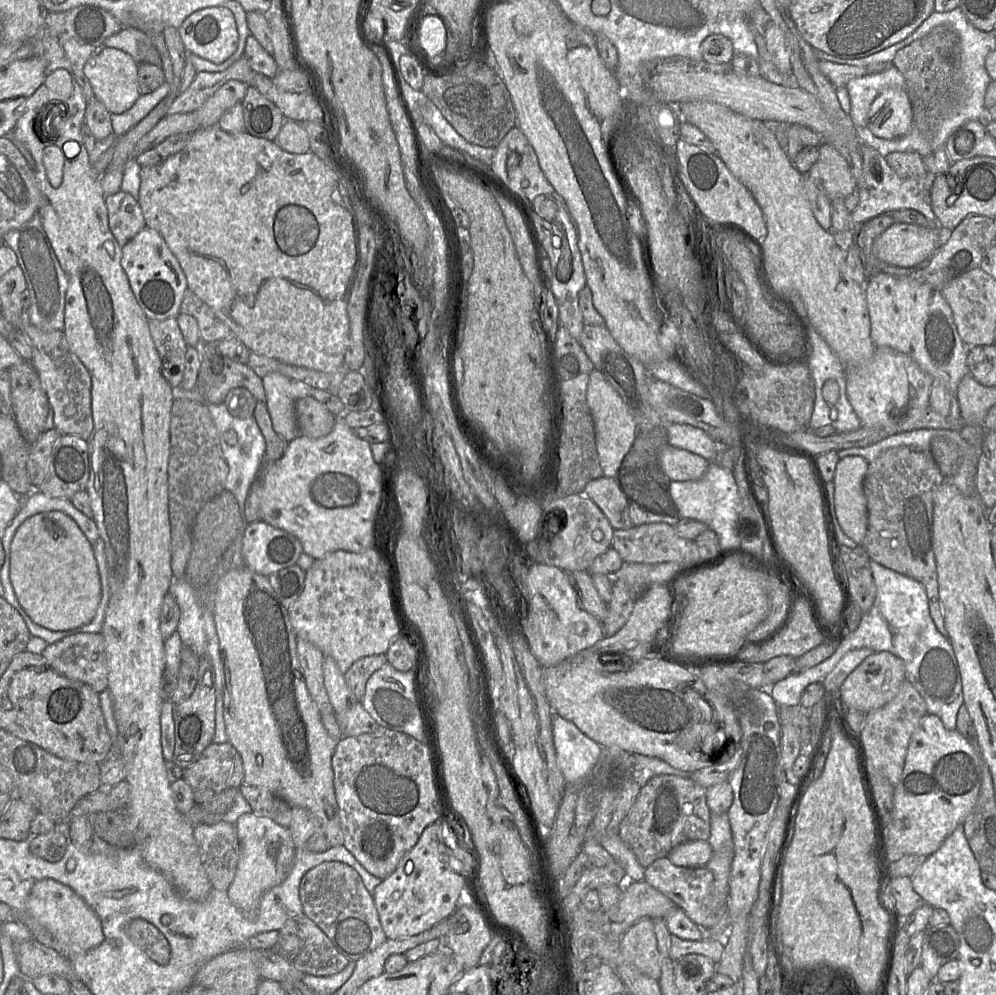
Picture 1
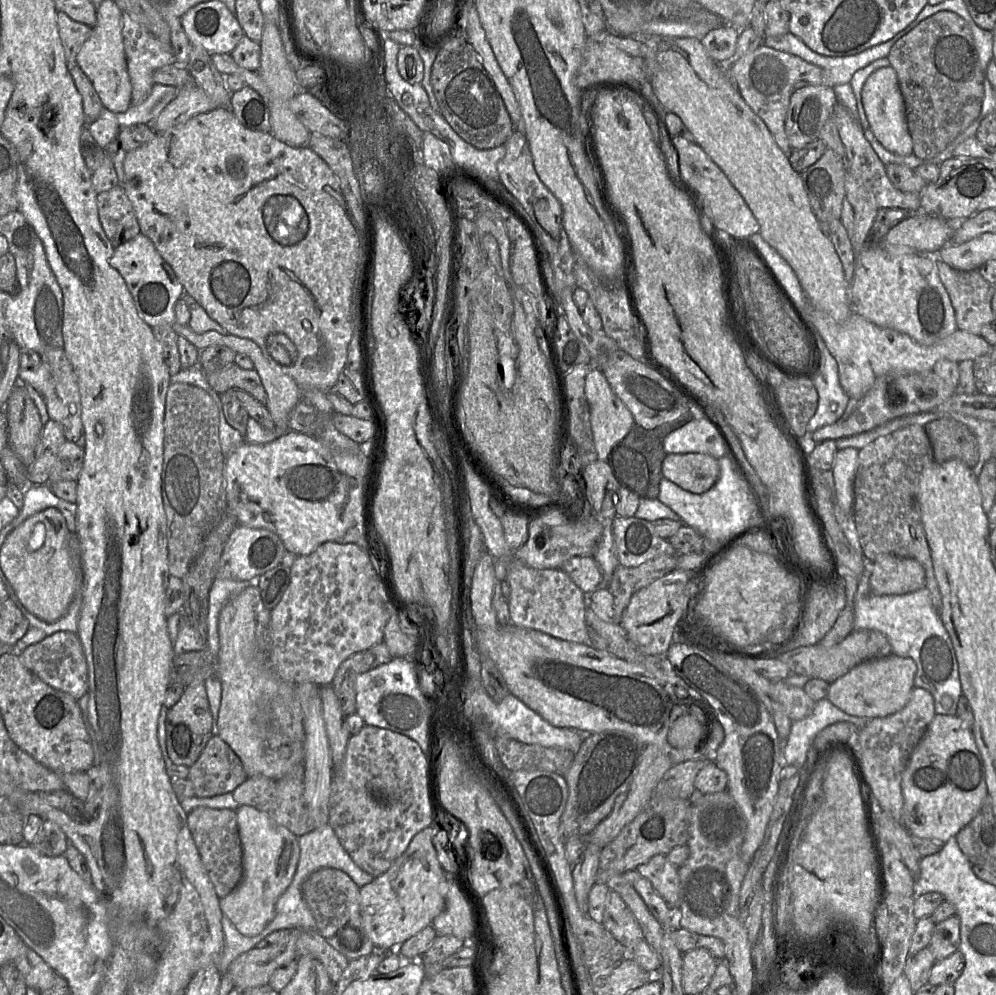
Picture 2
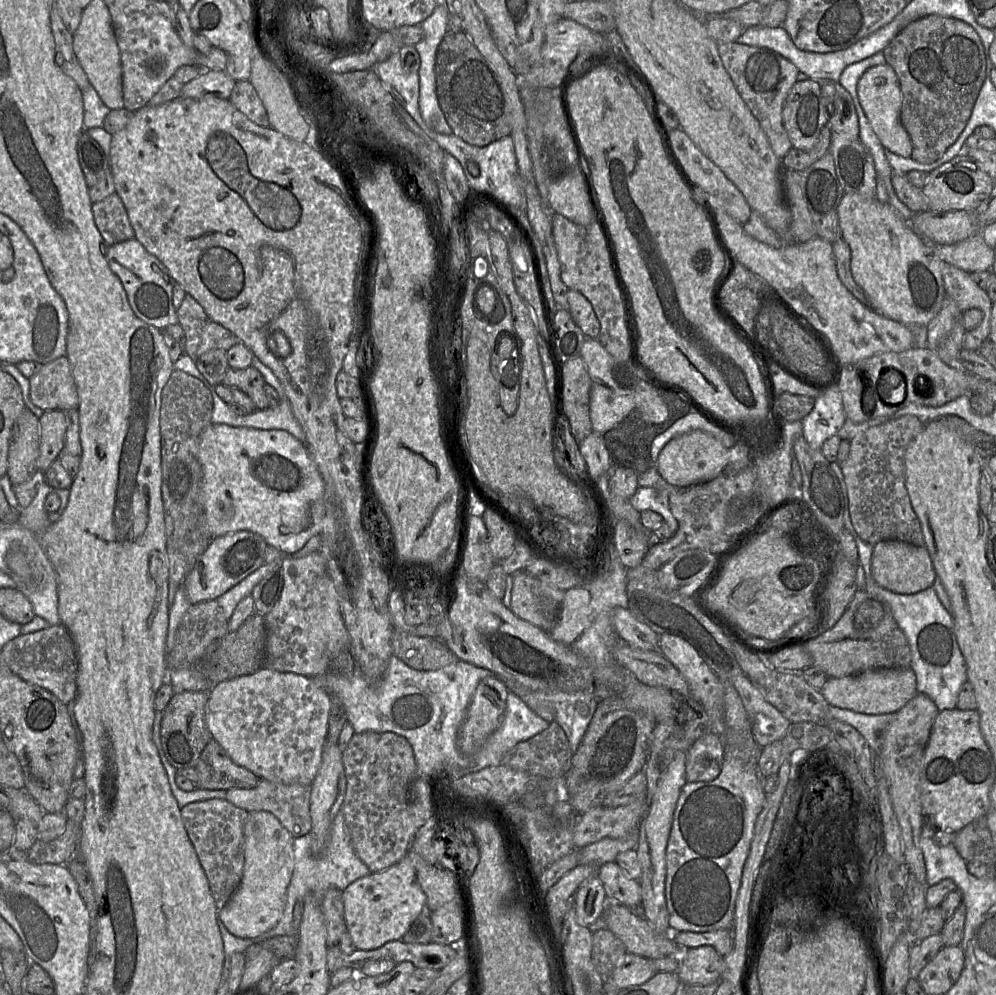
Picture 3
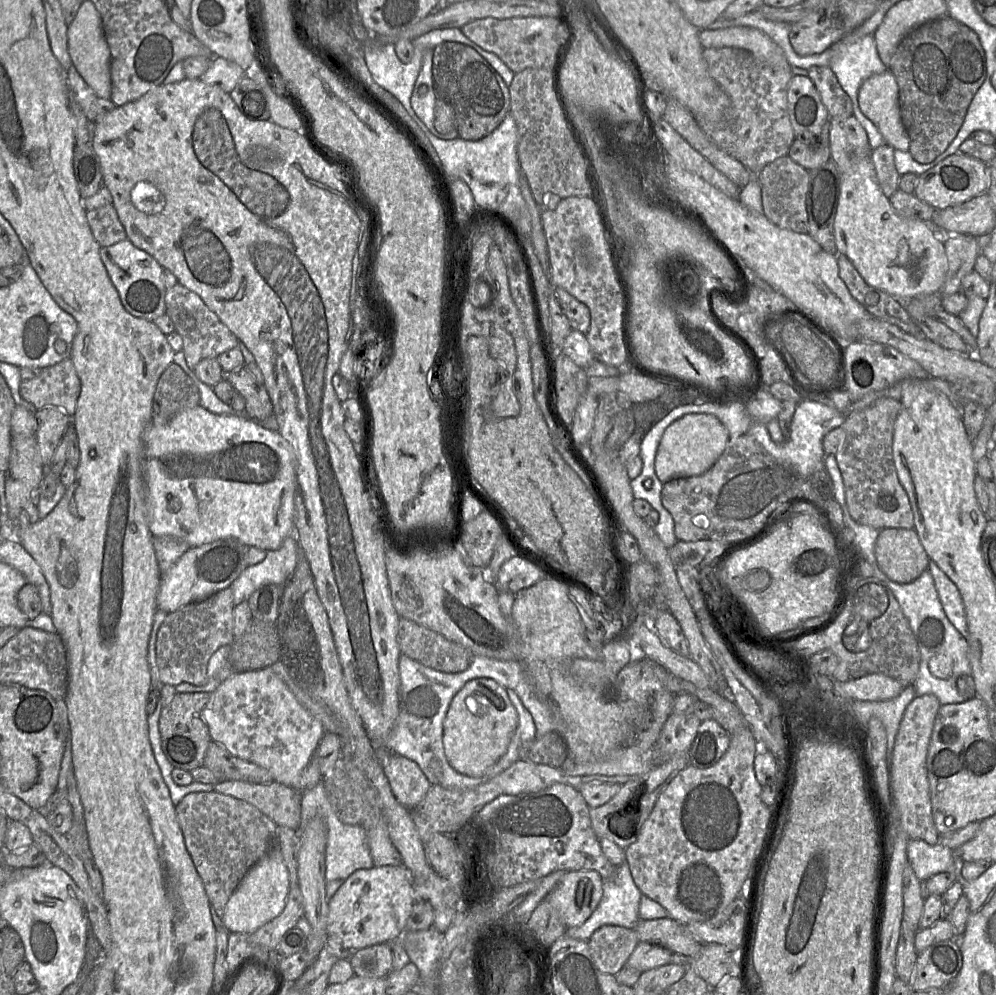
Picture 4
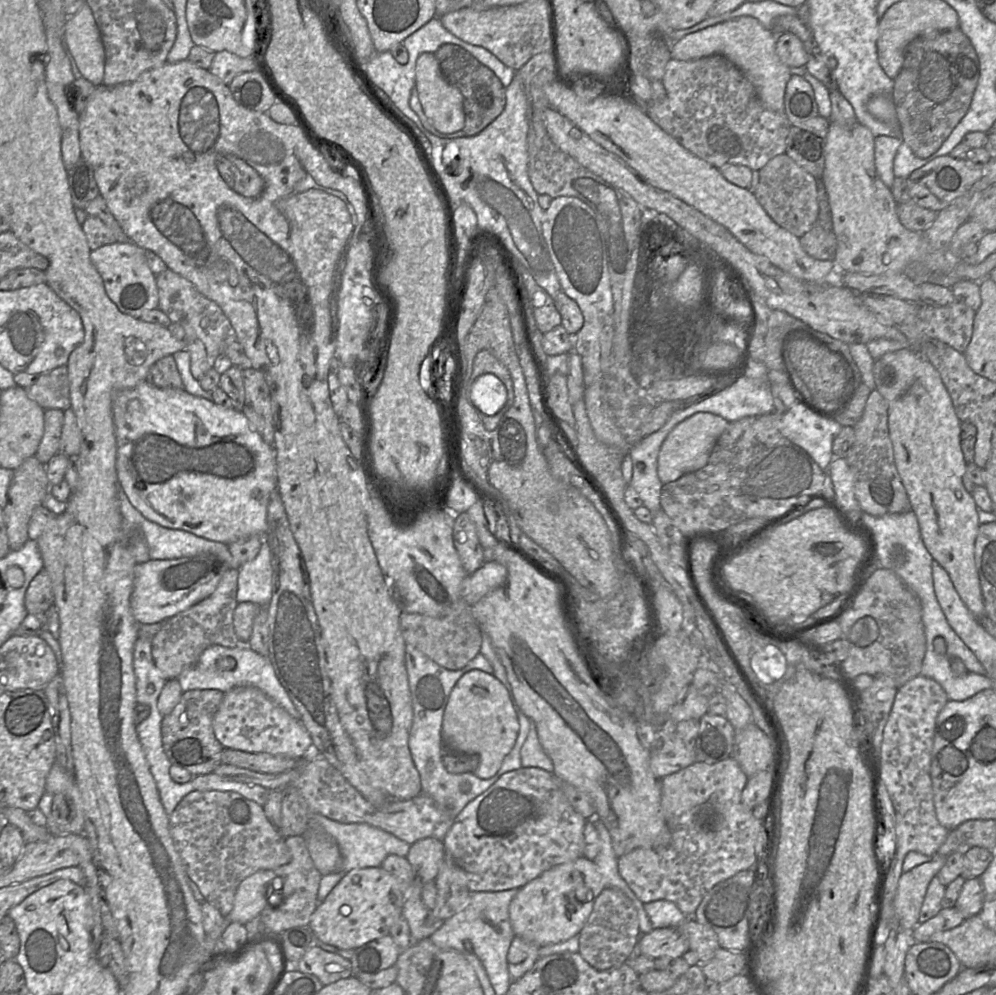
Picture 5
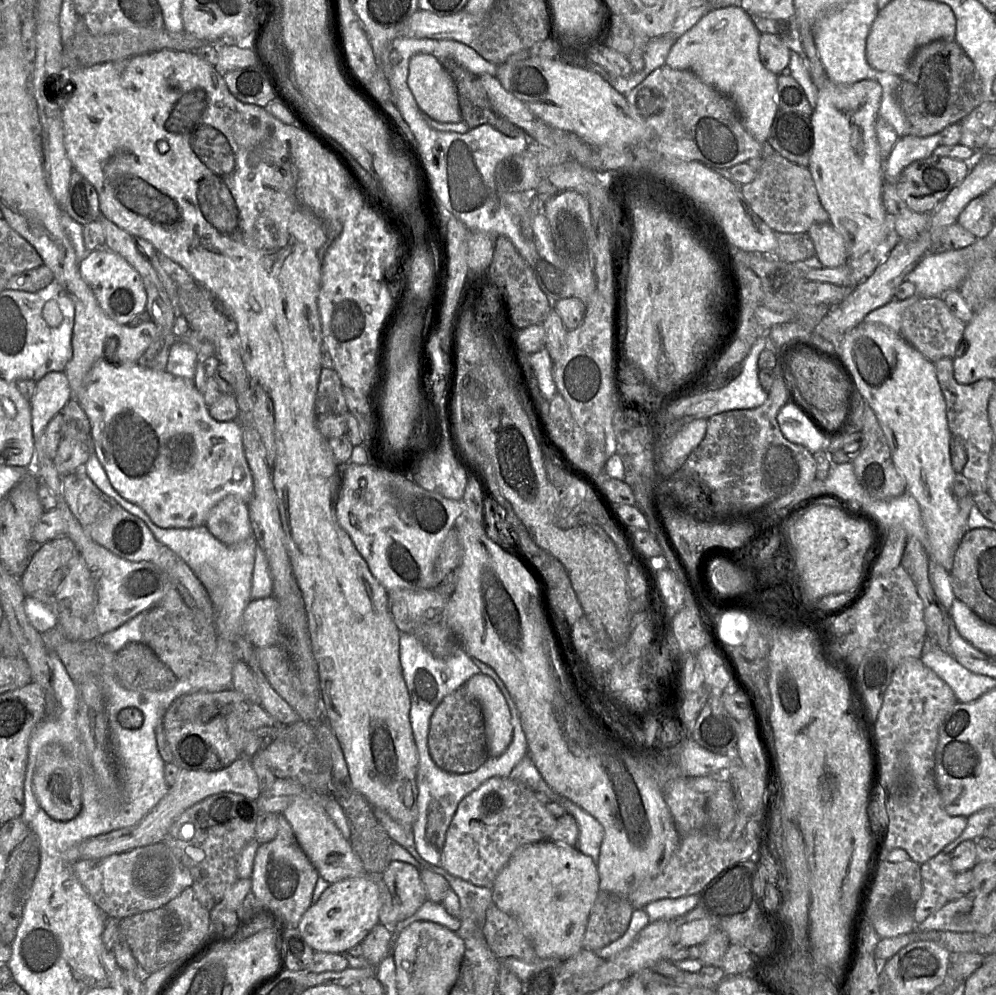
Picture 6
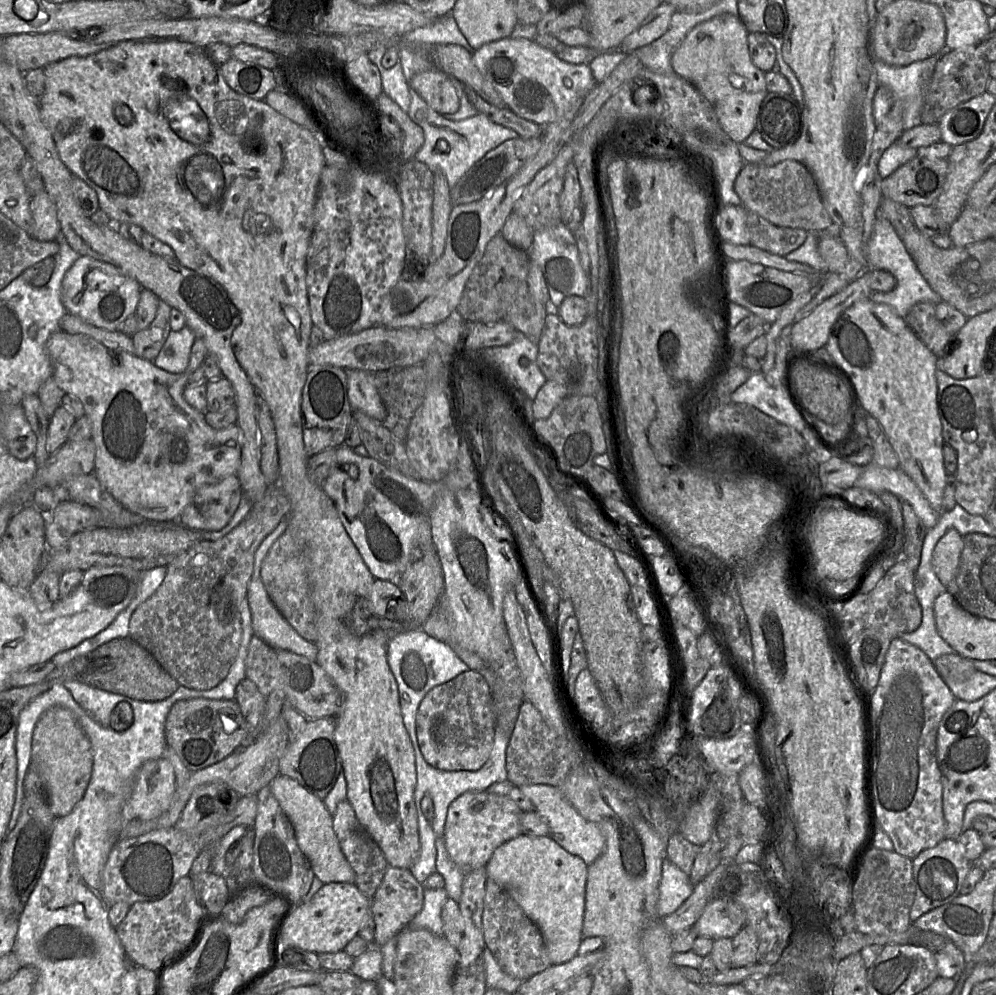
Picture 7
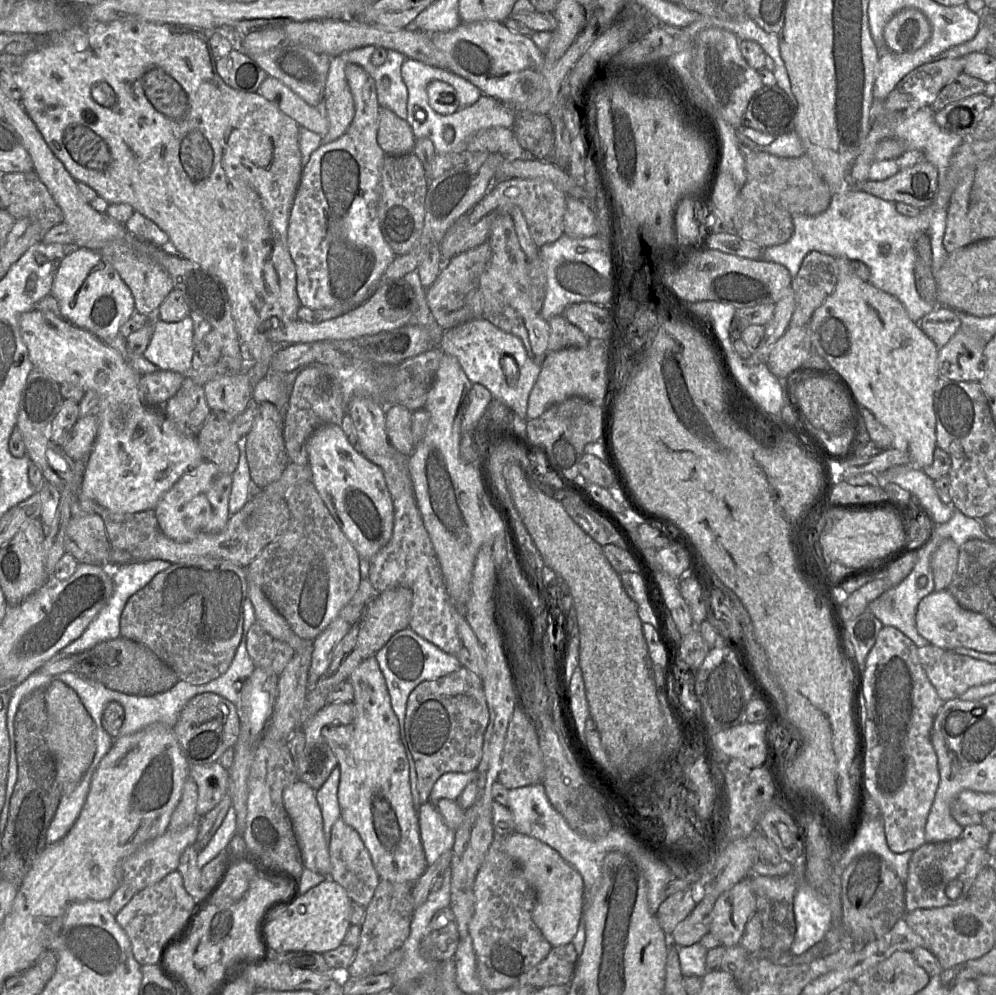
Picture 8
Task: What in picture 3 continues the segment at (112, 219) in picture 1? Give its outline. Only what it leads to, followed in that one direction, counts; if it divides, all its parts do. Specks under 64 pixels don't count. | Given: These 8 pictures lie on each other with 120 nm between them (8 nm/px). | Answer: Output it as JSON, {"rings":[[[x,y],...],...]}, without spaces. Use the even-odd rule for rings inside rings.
{"rings":[[[117,193],[93,203],[92,211],[95,224],[109,246],[134,238],[127,210]]]}

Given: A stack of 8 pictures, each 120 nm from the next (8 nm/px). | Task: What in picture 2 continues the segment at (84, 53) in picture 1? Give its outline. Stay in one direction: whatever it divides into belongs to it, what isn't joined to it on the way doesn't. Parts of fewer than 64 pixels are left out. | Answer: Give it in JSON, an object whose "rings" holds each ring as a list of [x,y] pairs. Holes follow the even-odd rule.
{"rings":[[[57,11],[59,36],[64,48],[67,66],[78,65],[77,56],[83,44],[92,34],[92,28]]]}

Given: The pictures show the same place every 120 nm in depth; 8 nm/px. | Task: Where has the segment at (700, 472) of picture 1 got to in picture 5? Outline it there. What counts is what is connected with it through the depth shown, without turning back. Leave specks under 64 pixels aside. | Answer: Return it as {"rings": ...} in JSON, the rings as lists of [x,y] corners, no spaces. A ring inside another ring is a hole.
{"rings":[[[699,412],[677,424],[663,441],[658,454],[657,472],[663,484],[703,468],[729,422],[723,417]]]}

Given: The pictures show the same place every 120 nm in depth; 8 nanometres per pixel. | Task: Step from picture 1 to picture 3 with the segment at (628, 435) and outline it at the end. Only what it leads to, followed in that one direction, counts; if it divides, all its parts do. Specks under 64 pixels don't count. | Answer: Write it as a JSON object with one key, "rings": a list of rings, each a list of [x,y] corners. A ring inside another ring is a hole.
{"rings":[[[592,382],[590,391],[590,419],[592,430],[604,435],[630,414],[634,414],[632,395],[618,394],[606,385]]]}

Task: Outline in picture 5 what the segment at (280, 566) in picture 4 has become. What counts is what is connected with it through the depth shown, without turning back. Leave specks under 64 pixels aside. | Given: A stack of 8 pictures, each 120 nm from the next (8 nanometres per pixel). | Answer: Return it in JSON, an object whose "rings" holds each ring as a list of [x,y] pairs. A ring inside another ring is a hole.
{"rings":[[[263,542],[257,556],[238,570],[237,603],[252,602],[268,605],[272,598],[271,550],[267,542]]]}

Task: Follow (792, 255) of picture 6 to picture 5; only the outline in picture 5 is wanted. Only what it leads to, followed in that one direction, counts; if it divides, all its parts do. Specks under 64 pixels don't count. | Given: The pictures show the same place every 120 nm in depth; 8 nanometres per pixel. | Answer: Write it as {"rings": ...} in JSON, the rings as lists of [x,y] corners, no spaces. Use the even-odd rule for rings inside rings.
{"rings":[[[817,178],[817,202],[819,212],[811,229],[799,237],[803,249],[818,260],[833,261],[836,255],[836,237],[832,229],[832,215],[826,188]]]}

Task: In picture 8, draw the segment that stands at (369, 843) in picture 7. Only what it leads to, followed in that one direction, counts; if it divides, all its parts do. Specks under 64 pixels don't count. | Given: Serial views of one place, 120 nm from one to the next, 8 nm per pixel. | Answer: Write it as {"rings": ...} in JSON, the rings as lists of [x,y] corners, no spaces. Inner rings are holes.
{"rings":[[[341,817],[338,818],[332,827],[329,839],[329,852],[331,862],[329,878],[341,885],[353,902],[367,908],[380,882],[380,876],[359,833]]]}

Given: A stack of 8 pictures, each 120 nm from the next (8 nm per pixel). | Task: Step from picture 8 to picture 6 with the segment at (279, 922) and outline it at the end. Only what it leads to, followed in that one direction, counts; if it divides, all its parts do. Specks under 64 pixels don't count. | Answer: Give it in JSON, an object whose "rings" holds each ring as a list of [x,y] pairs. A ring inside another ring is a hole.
{"rings":[[[369,876],[352,877],[331,884],[302,916],[297,929],[315,952],[344,953],[361,944],[379,923],[379,888]]]}

